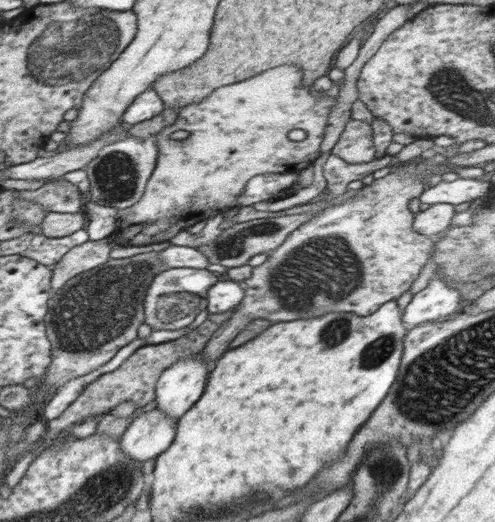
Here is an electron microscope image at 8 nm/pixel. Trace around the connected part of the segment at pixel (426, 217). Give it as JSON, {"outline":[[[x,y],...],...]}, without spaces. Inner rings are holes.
{"outline":[[[442,202],[430,205],[428,209],[415,214],[413,229],[418,234],[434,239],[438,232],[447,230],[451,226],[454,214],[453,204]]]}

